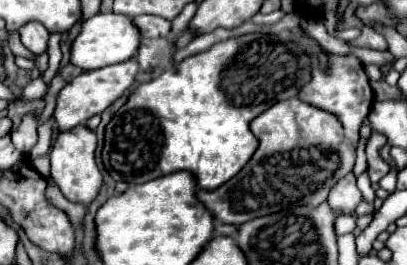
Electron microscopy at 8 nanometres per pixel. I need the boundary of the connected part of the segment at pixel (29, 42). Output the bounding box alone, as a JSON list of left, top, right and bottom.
[19,20,49,54]

